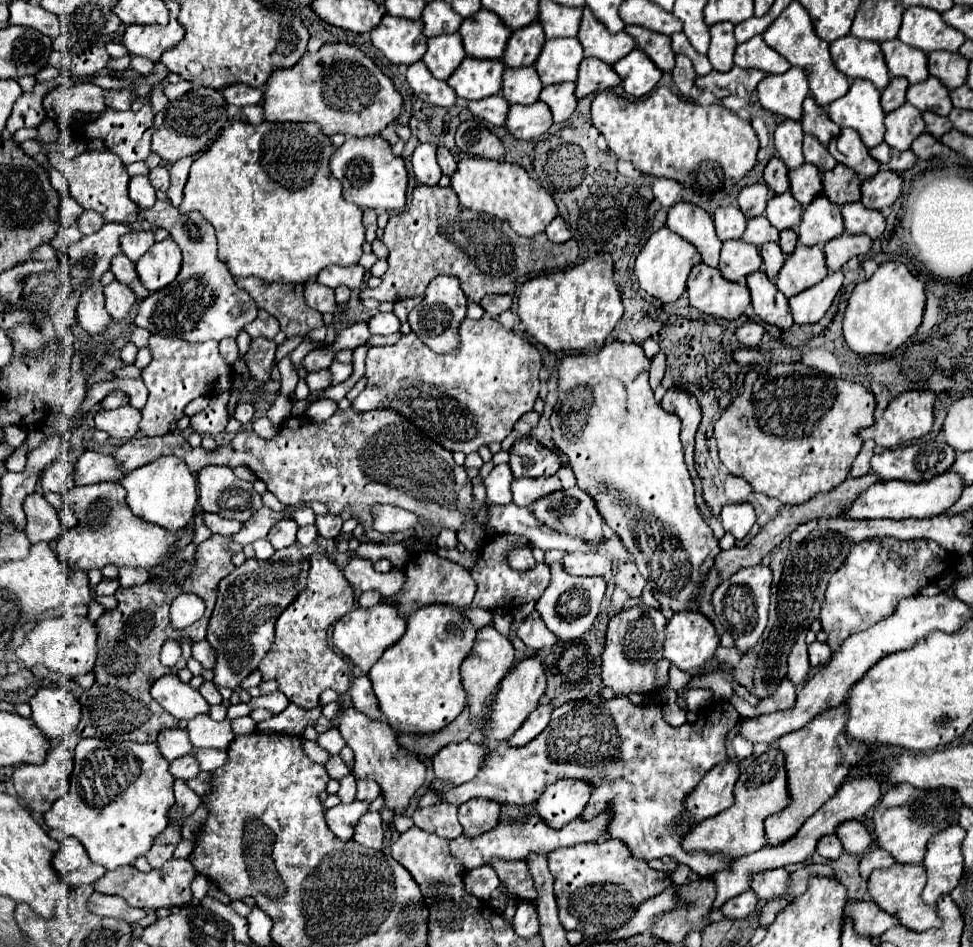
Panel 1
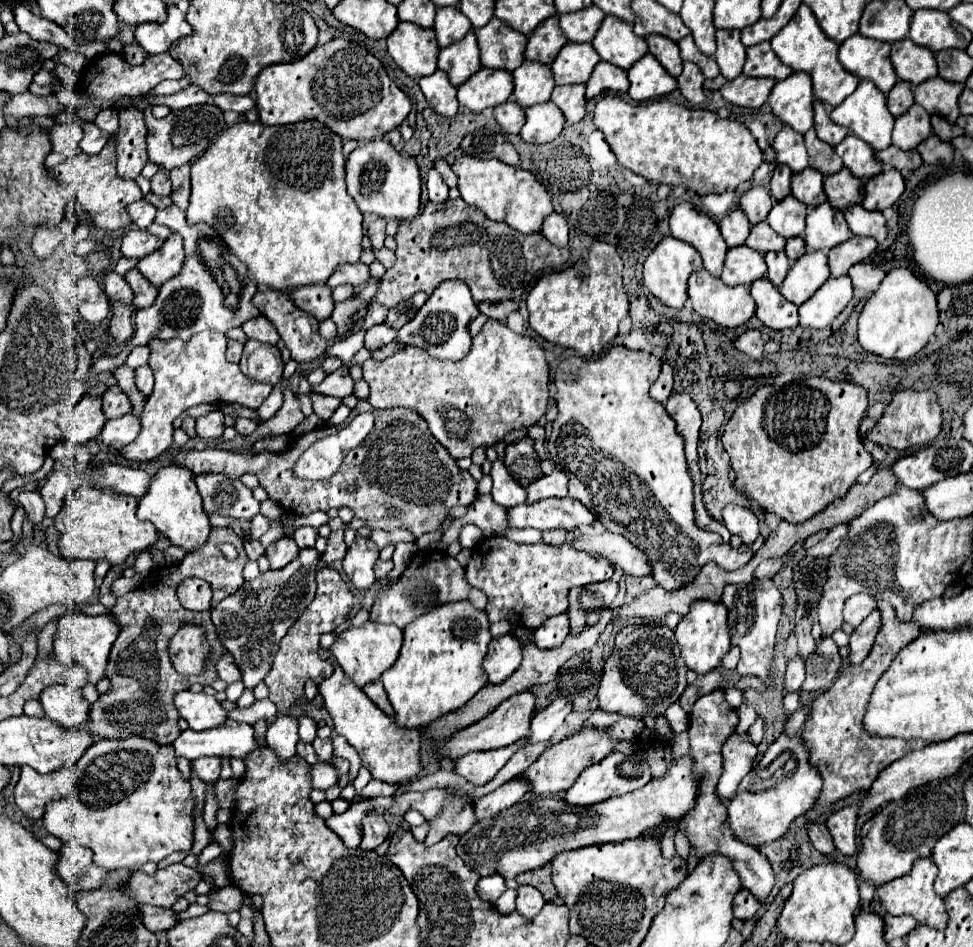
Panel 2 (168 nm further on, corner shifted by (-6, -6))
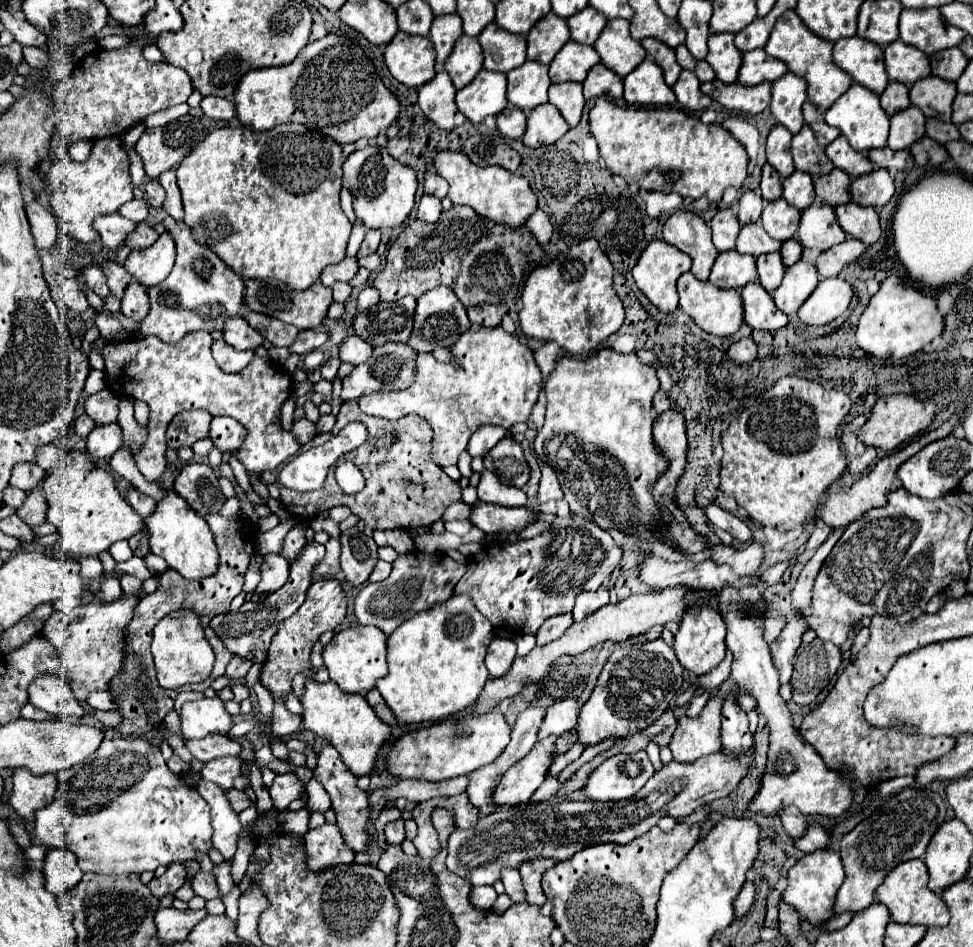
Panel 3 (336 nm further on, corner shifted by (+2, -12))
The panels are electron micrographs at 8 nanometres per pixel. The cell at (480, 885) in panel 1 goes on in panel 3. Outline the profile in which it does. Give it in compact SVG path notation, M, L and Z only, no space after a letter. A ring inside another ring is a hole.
M474 886L472 892L470 892L470 902L472 902L472 906L482 908L482 910L492 908L492 904L494 904L496 898L498 898L498 894L494 892L492 886Z

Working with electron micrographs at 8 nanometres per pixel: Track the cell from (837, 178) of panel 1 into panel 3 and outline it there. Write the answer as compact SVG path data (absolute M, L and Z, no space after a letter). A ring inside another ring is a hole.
M834 168L830 174L818 176L814 180L814 186L816 186L816 196L824 204L838 206L850 200L850 178L840 168Z

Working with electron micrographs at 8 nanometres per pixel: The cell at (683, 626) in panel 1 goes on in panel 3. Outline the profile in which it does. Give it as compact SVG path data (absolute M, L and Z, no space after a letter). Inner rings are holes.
M696 606L696 608L686 610L682 616L680 630L676 632L676 640L674 640L674 650L676 650L680 664L692 676L702 676L702 674L710 672L724 660L724 654L726 654L724 636L726 636L726 622L724 622L722 614L718 612L718 608Z

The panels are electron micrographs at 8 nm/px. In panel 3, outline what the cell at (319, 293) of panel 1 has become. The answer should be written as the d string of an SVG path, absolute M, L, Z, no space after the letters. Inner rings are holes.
M244 280L244 304L260 314L272 316L284 324L294 324L300 330L314 330L322 324L322 320L326 318L328 306L332 304L332 290L320 282L312 284L306 290L290 290L288 284L280 282L280 280Z

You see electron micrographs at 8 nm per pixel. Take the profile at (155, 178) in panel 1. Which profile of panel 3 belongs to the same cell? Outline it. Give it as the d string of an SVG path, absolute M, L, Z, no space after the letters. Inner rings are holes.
M150 180L146 186L144 186L144 192L146 192L146 200L152 208L162 208L162 202L164 202L164 190L162 186L158 184L158 180Z

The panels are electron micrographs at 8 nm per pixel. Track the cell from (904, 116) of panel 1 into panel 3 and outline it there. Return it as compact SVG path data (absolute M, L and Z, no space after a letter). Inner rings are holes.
M910 106L910 108L894 114L892 124L890 124L888 146L892 150L910 148L916 140L920 140L926 134L924 122L926 122L926 118L916 106Z

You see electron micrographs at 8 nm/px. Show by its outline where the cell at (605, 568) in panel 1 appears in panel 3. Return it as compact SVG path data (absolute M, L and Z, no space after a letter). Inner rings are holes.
M580 516L554 518L550 528L530 540L518 540L512 544L484 546L482 552L468 558L468 570L464 578L456 584L454 594L468 594L476 608L492 622L492 626L508 626L524 634L536 634L542 622L556 614L572 612L574 600L580 592L598 590L604 578L620 564L622 548L612 540L612 536L596 526L592 520Z

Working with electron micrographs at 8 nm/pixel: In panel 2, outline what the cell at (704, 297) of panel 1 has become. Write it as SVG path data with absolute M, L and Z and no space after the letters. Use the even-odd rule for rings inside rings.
M704 268L690 274L688 296L700 316L724 328L742 326L754 314L754 300L746 286L730 288Z

